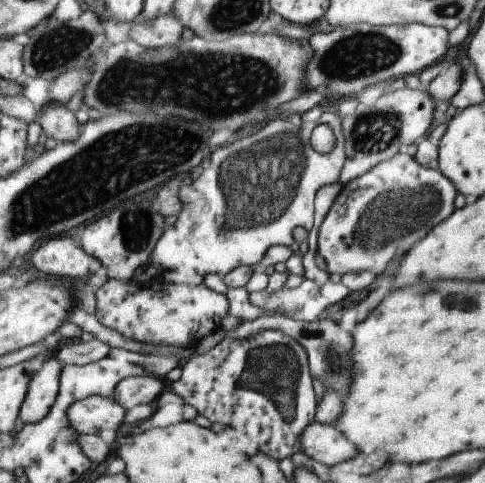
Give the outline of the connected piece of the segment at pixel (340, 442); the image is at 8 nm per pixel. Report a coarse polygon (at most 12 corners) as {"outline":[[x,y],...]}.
{"outline":[[313,421],[301,452],[321,464],[355,456],[333,423]]}

